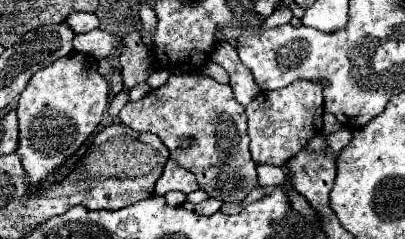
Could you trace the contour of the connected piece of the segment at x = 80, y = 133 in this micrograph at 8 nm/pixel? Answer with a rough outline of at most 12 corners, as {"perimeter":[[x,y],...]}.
{"perimeter":[[72,52],[20,94],[34,192],[98,128],[108,82]]}

